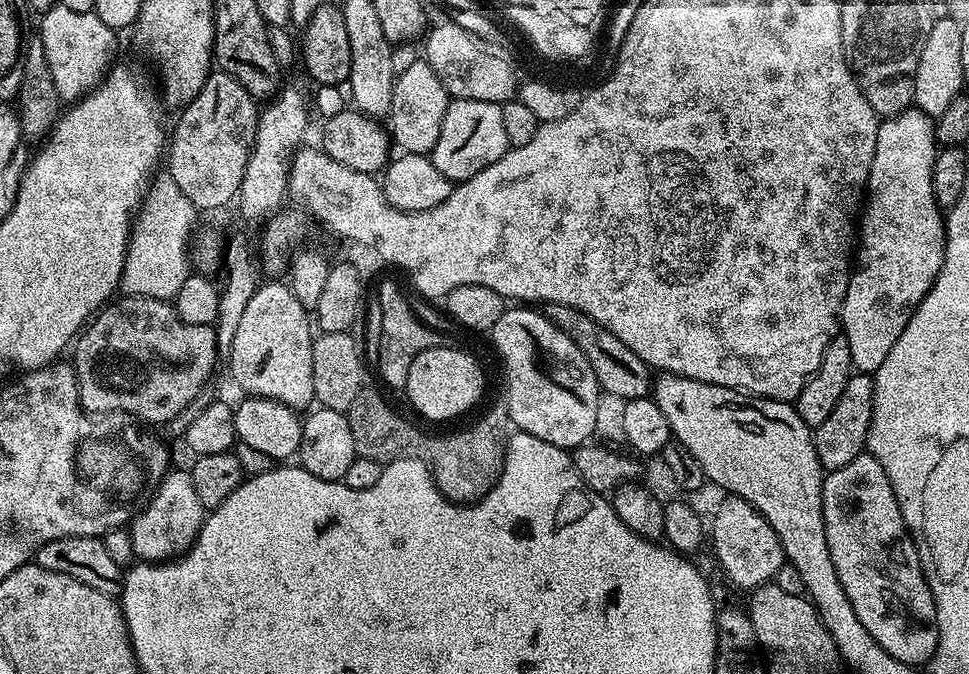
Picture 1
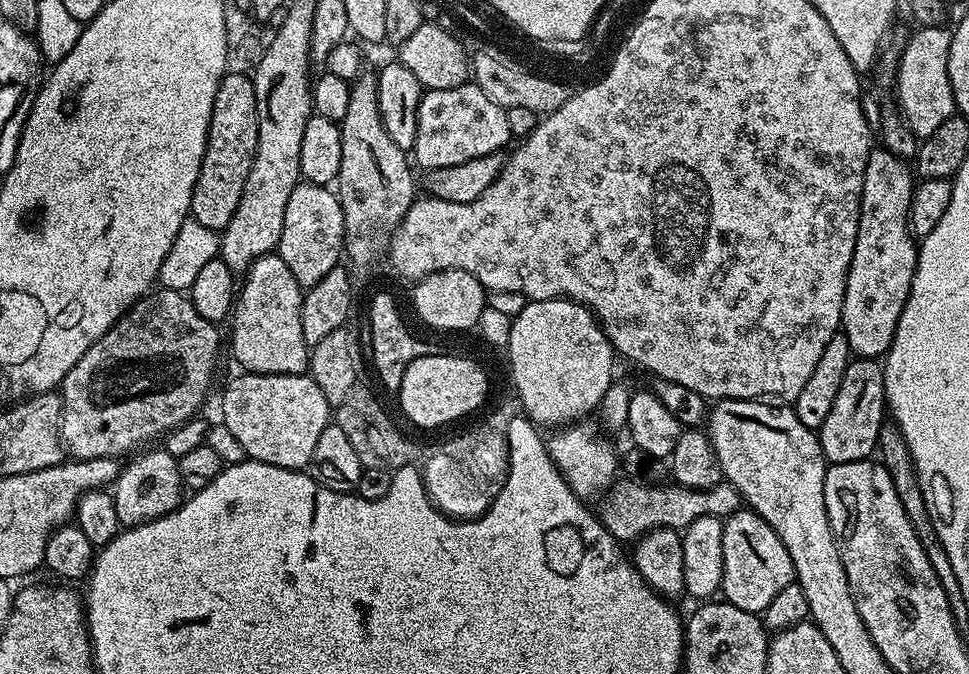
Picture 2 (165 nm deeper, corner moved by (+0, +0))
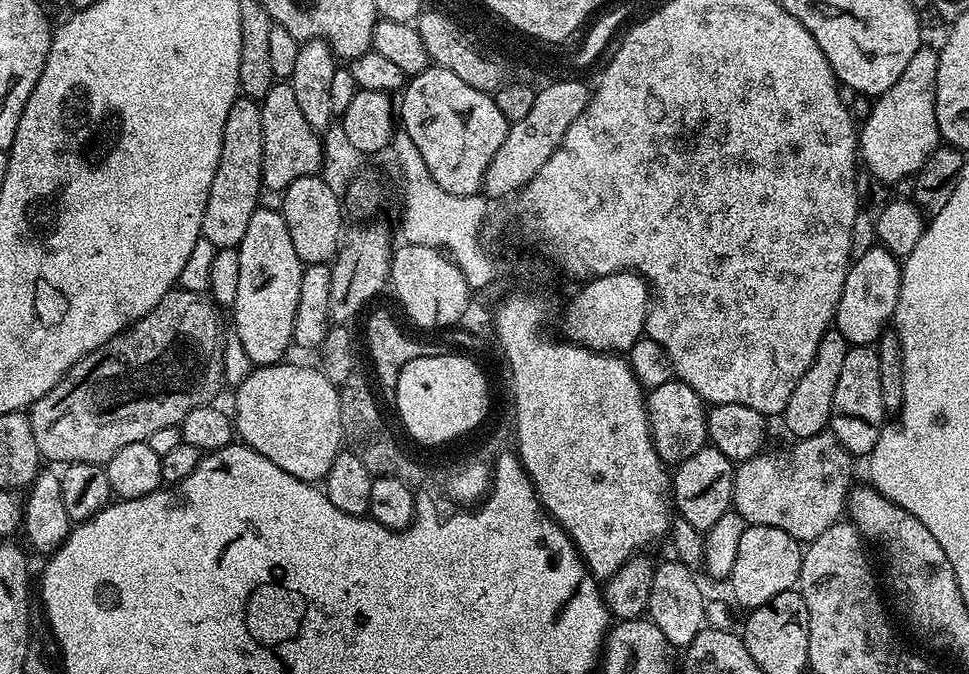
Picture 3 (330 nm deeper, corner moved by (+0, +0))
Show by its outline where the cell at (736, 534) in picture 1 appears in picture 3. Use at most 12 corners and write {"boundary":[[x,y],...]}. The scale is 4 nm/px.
{"boundary":[[745,527],[730,577],[751,610],[800,583],[801,541]]}

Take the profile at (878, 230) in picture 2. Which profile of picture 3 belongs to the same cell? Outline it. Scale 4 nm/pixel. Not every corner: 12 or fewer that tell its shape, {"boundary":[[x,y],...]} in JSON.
{"boundary":[[871,247],[849,263],[834,326],[875,345],[896,314],[901,261]]}

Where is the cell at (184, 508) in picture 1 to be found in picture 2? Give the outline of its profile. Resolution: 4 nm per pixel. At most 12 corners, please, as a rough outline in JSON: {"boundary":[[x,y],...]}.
{"boundary":[[141,451],[110,495],[121,525],[157,520],[182,502],[177,457]]}

